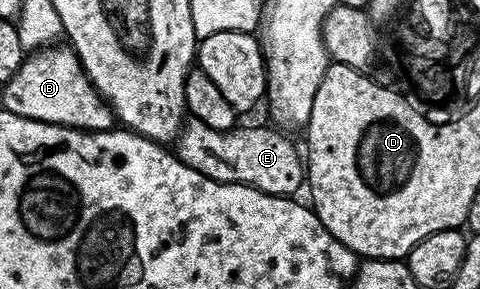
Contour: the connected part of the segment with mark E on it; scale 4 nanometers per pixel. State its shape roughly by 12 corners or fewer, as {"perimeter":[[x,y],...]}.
{"perimeter":[[188,118],[174,151],[219,184],[295,195],[303,157],[267,127]]}

